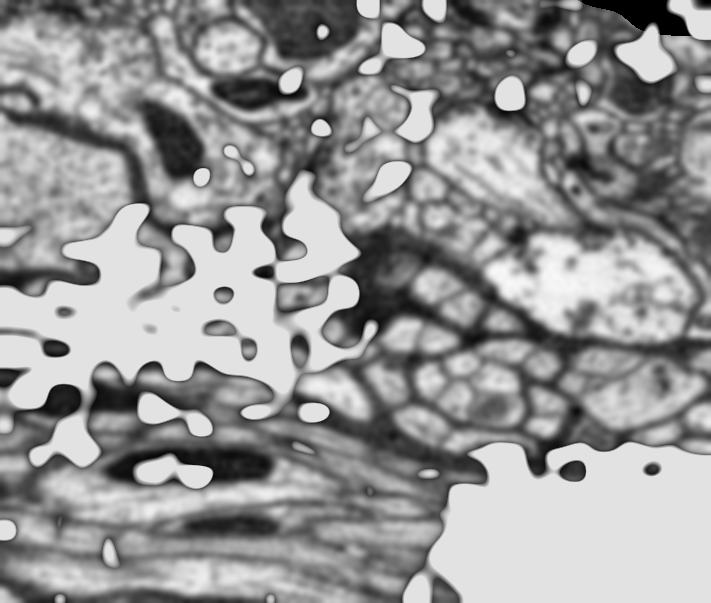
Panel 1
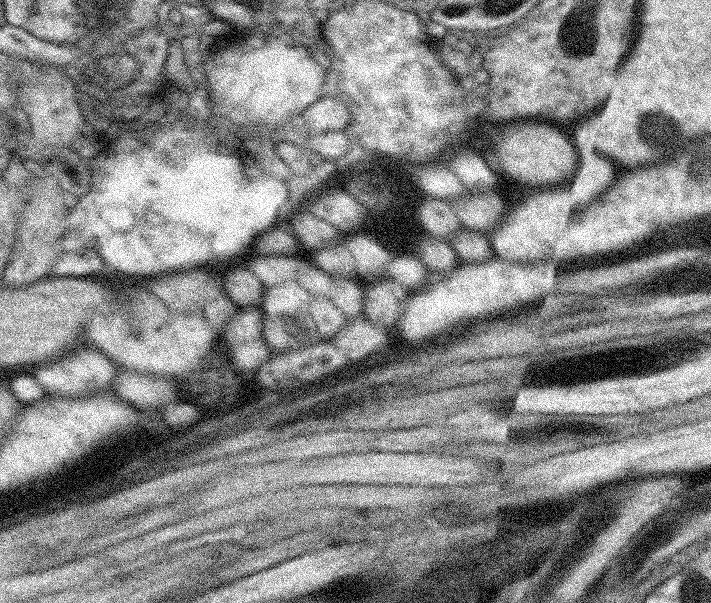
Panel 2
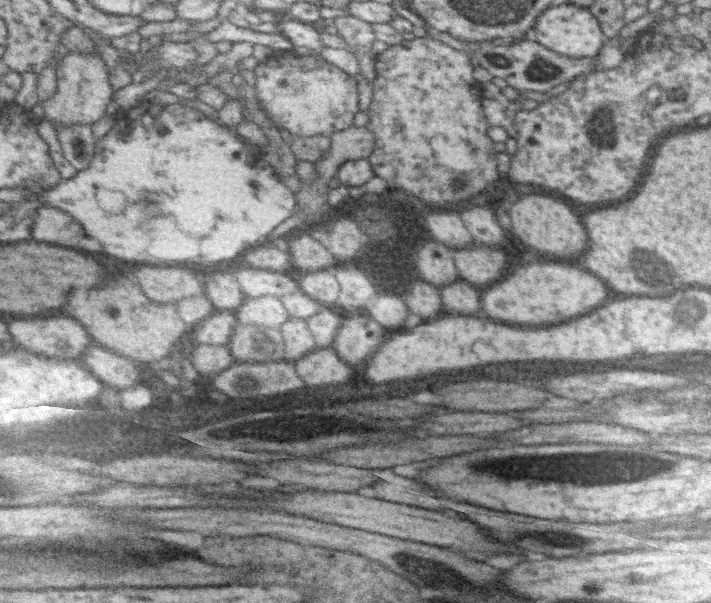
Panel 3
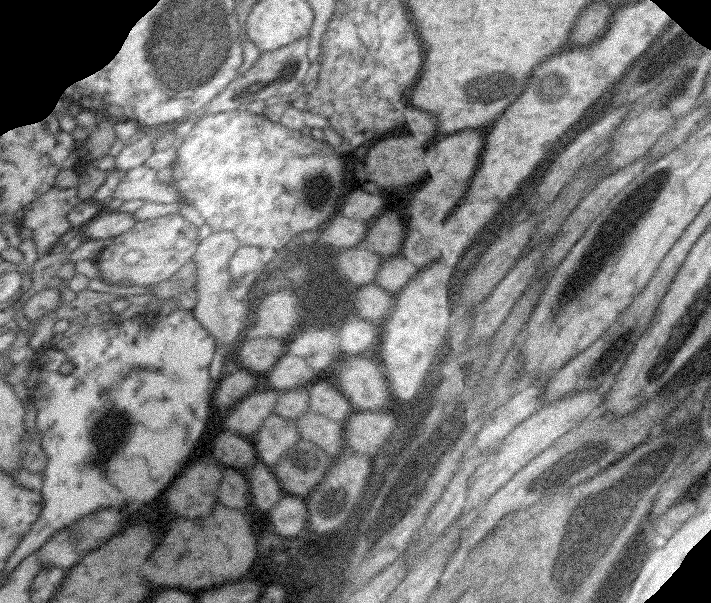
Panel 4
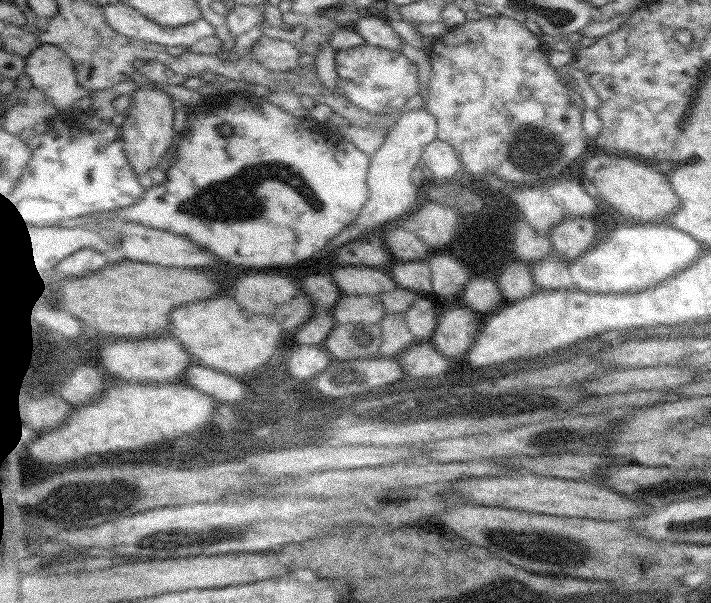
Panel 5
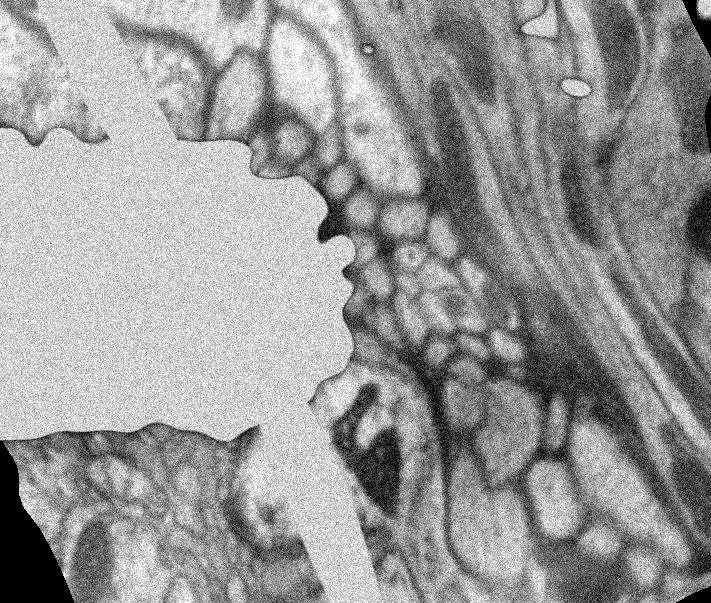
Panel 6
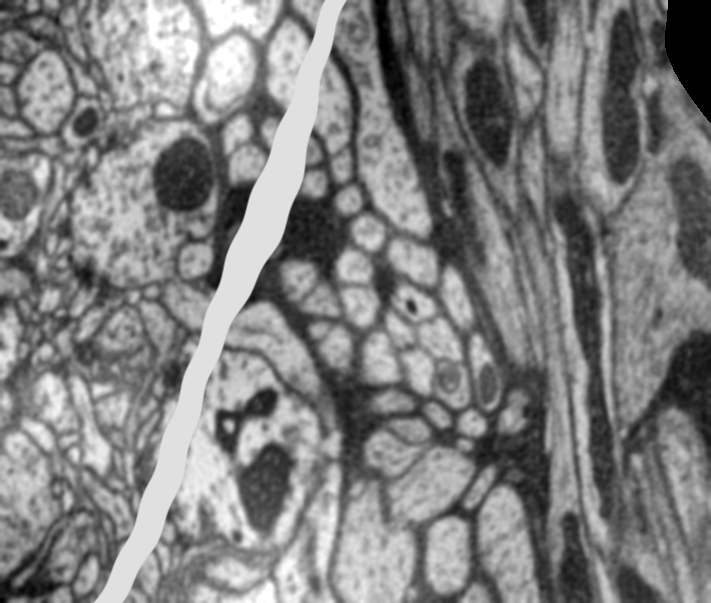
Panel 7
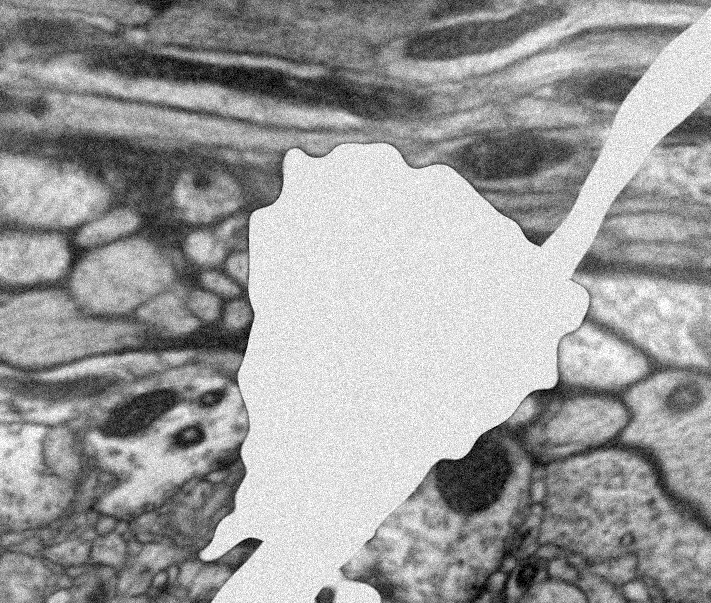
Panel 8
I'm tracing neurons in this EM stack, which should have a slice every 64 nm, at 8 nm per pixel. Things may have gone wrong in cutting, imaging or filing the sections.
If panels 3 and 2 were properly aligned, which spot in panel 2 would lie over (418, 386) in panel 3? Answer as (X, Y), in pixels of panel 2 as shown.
(455, 339)

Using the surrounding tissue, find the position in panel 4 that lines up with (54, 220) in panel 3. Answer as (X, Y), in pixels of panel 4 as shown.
(67, 534)

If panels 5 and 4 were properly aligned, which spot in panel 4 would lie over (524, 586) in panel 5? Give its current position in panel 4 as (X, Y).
(593, 496)

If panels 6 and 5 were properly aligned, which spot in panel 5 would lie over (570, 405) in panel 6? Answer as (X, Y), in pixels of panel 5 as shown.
(233, 408)

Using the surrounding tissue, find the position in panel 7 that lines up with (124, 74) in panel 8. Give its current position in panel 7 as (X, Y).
(593, 450)

